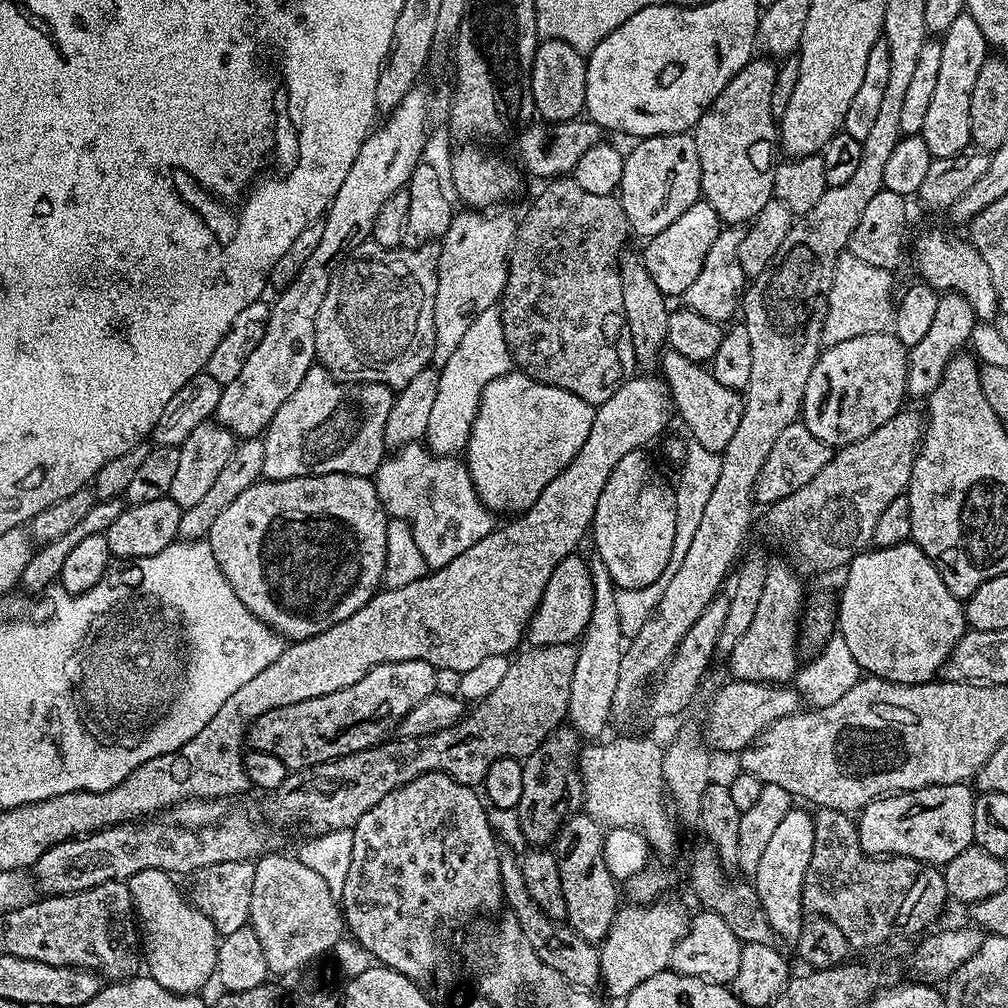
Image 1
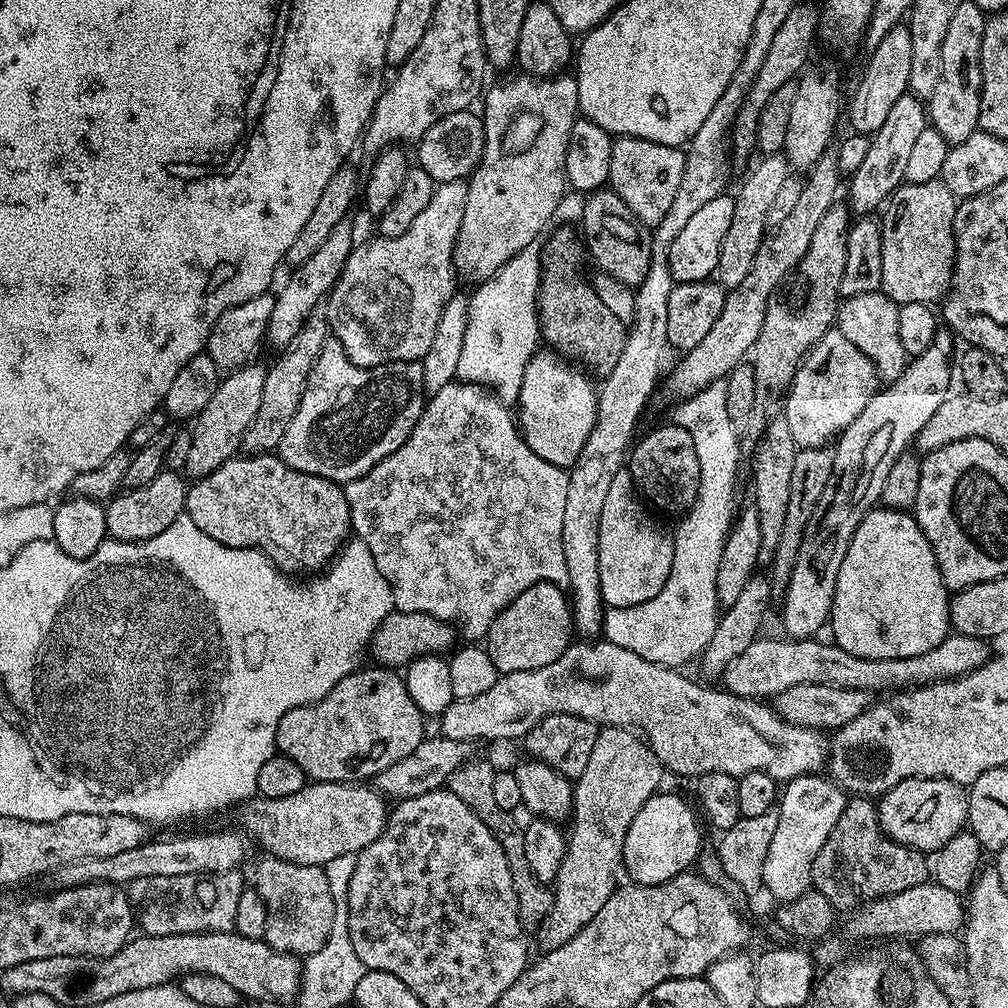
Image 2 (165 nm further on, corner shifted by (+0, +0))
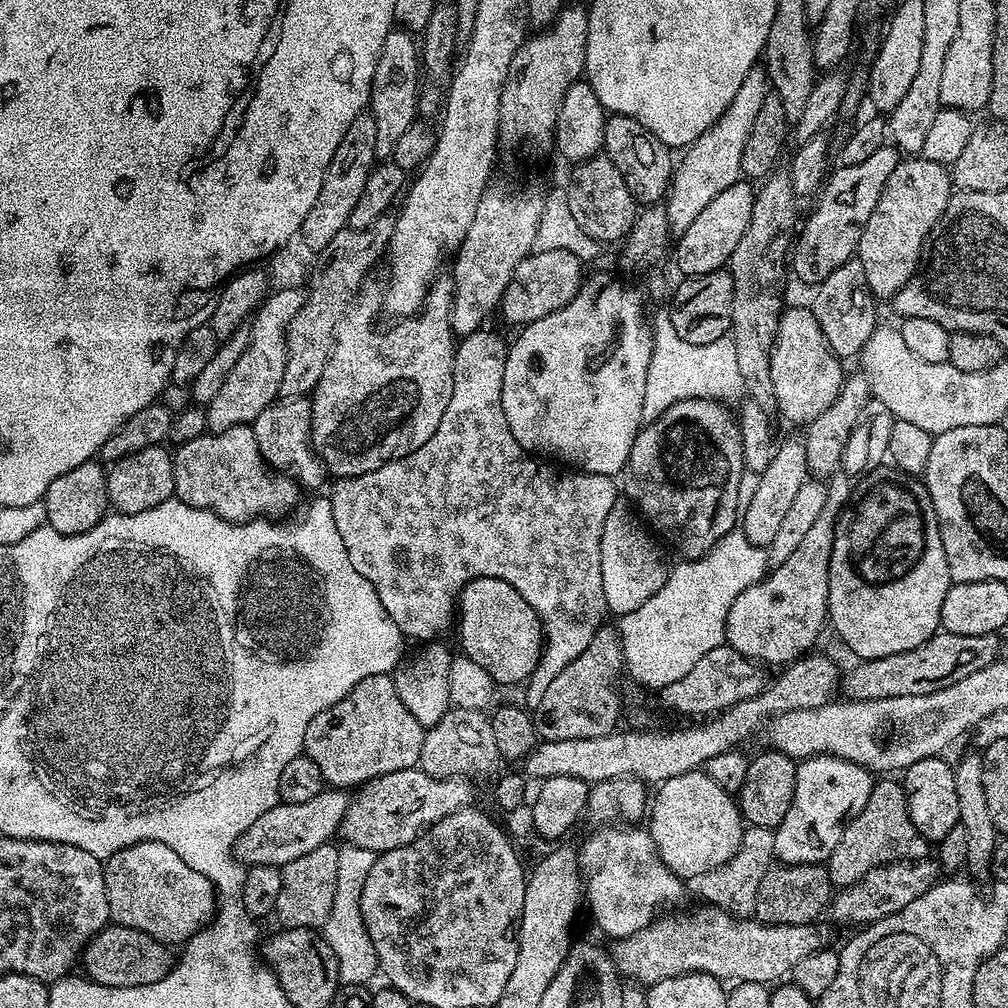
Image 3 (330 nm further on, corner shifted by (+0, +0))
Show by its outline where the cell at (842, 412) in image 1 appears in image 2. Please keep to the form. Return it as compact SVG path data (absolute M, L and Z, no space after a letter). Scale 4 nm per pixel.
M829 330L808 351L808 356L800 363L792 384L783 397L785 400L782 415L786 418L786 426L790 426L790 434L794 434L797 449L822 448L833 438L839 437L846 430L846 426L850 426L850 422L854 422L854 418L858 418L858 414L866 410L866 402L870 402L870 398L877 391L878 377L876 367L872 365L872 357L862 354L862 350L858 350L858 346L854 346L854 342L850 342L838 330Z

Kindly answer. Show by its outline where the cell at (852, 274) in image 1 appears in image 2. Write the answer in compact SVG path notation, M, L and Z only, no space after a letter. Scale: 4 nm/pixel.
M877 290L847 297L839 305L835 327L850 342L854 342L862 354L872 357L872 365L876 367L876 375L881 381L891 382L903 374L906 357L902 350L902 338L898 338L898 305L889 296Z

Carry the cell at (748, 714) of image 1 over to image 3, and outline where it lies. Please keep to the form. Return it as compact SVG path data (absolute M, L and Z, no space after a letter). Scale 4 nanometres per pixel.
M940 630L935 636L931 636L922 646L914 650L906 650L902 654L890 654L886 658L874 658L873 660L860 660L842 676L842 692L850 700L873 700L874 698L906 698L910 694L934 694L934 690L942 690L954 682L962 682L962 678L974 674L974 670L982 670L990 666L1001 655L1000 639L996 634L978 634L967 636L966 634L950 634Z

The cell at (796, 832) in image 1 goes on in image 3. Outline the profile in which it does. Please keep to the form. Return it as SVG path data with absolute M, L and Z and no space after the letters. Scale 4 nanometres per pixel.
M809 756L796 765L796 781L794 782L794 802L790 802L790 810L786 810L786 818L774 829L774 857L782 864L824 864L838 846L844 833L844 826L853 813L862 810L870 798L870 790L874 783L873 773L849 760L837 756Z

